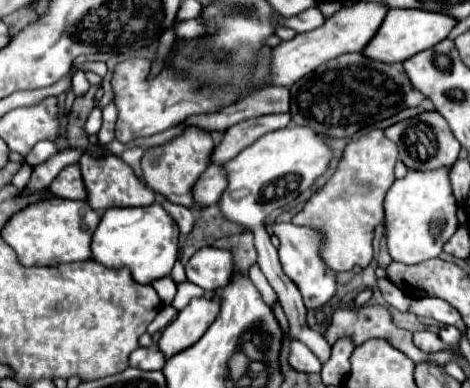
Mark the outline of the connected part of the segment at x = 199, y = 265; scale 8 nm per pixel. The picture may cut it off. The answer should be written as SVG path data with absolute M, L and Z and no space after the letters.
M206 246L186 264L186 276L206 292L224 288L234 276L234 258L228 250Z

